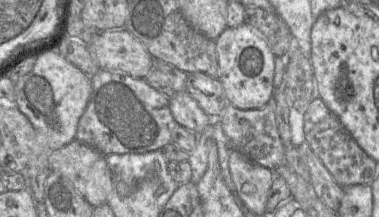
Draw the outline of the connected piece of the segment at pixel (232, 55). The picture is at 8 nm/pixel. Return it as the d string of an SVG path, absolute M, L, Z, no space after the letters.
M249 24L227 27L215 40L219 80L231 105L239 109L264 107L274 93L275 55L260 32Z

